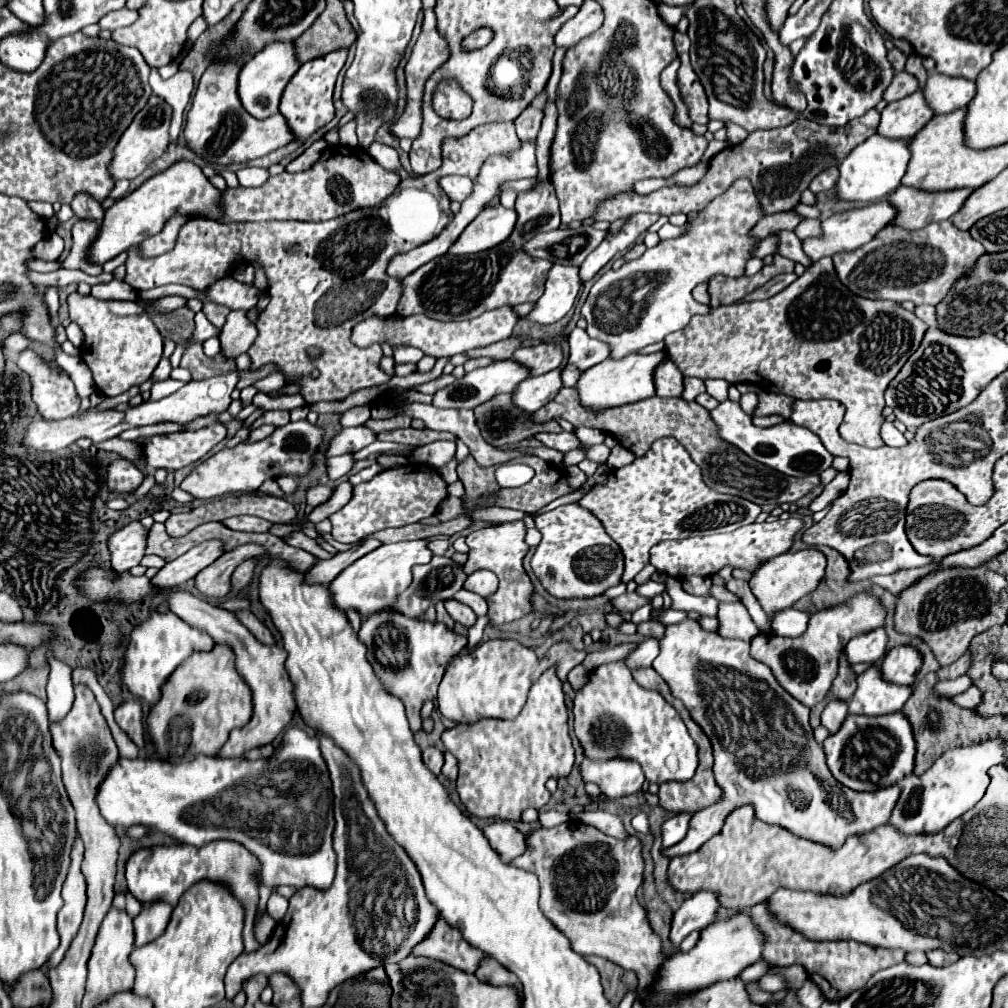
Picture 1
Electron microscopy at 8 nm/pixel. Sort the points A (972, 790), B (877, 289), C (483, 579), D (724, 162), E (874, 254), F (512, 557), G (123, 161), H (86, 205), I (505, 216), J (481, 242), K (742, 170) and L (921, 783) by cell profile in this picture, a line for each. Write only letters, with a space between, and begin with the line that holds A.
A L
B E
C
D K
F
G
H
I J

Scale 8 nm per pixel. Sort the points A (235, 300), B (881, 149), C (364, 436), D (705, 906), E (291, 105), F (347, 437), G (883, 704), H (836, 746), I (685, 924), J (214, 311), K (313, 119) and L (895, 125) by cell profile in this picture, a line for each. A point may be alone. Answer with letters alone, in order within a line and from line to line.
A
B
C F
D I
E K
G
H
J
L

